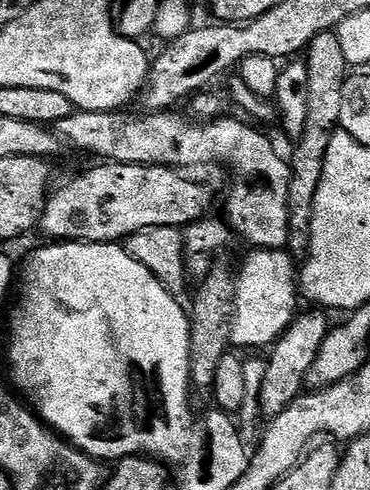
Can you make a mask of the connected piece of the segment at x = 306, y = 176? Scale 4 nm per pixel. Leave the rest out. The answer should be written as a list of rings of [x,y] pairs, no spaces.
[[[324,32],[317,35],[307,48],[304,62],[308,66],[309,86],[308,117],[304,134],[298,138],[293,156],[290,156],[289,180],[289,242],[287,249],[296,258],[309,253],[311,242],[312,214],[315,210],[316,190],[323,177],[324,162],[327,158],[328,145],[335,130],[341,123],[341,103],[344,99],[343,86],[350,74],[350,65],[344,58],[337,33]]]

